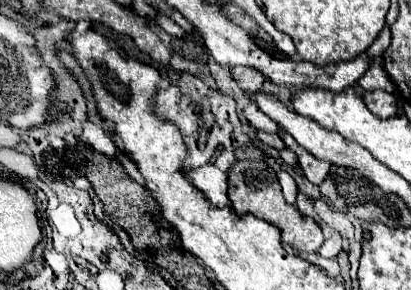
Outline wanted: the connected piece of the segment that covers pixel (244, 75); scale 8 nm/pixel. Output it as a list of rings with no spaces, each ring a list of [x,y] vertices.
[[[241,65],[233,69],[233,79],[241,89],[259,89],[267,81],[267,77],[261,71],[253,67],[241,67]]]

